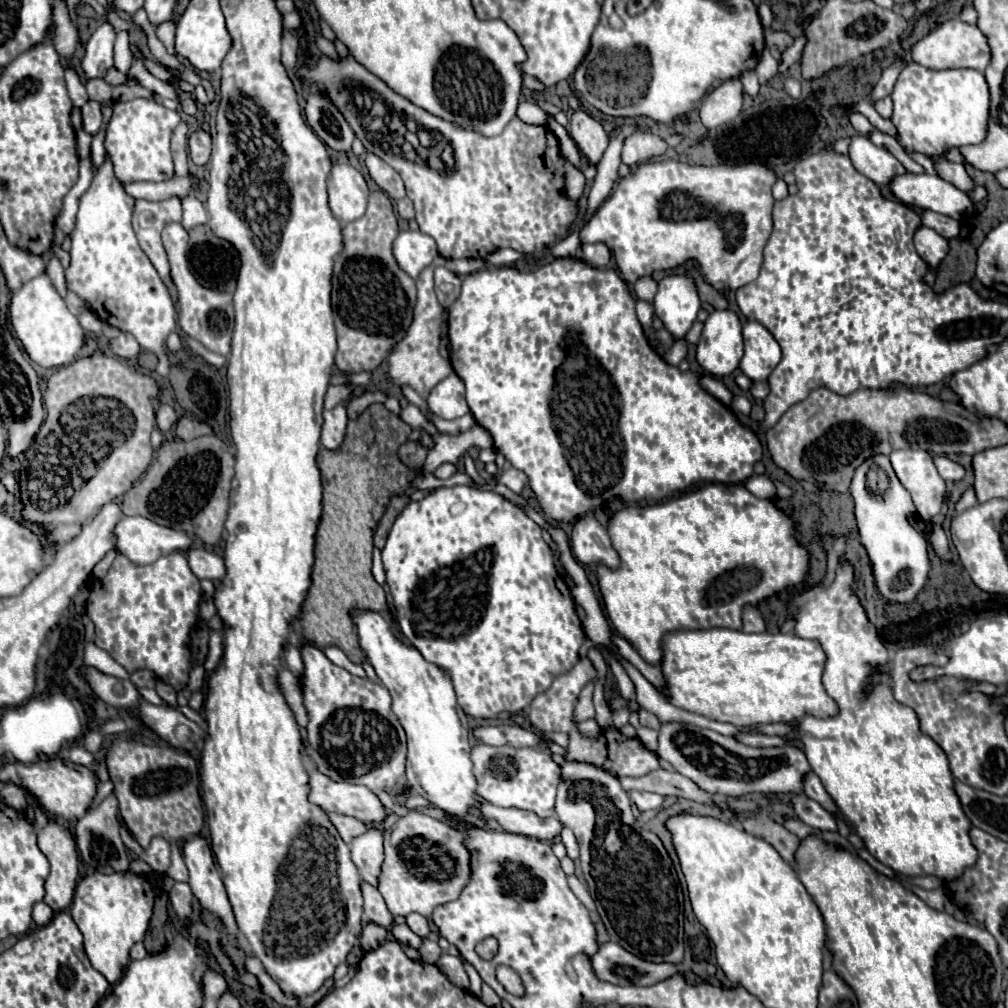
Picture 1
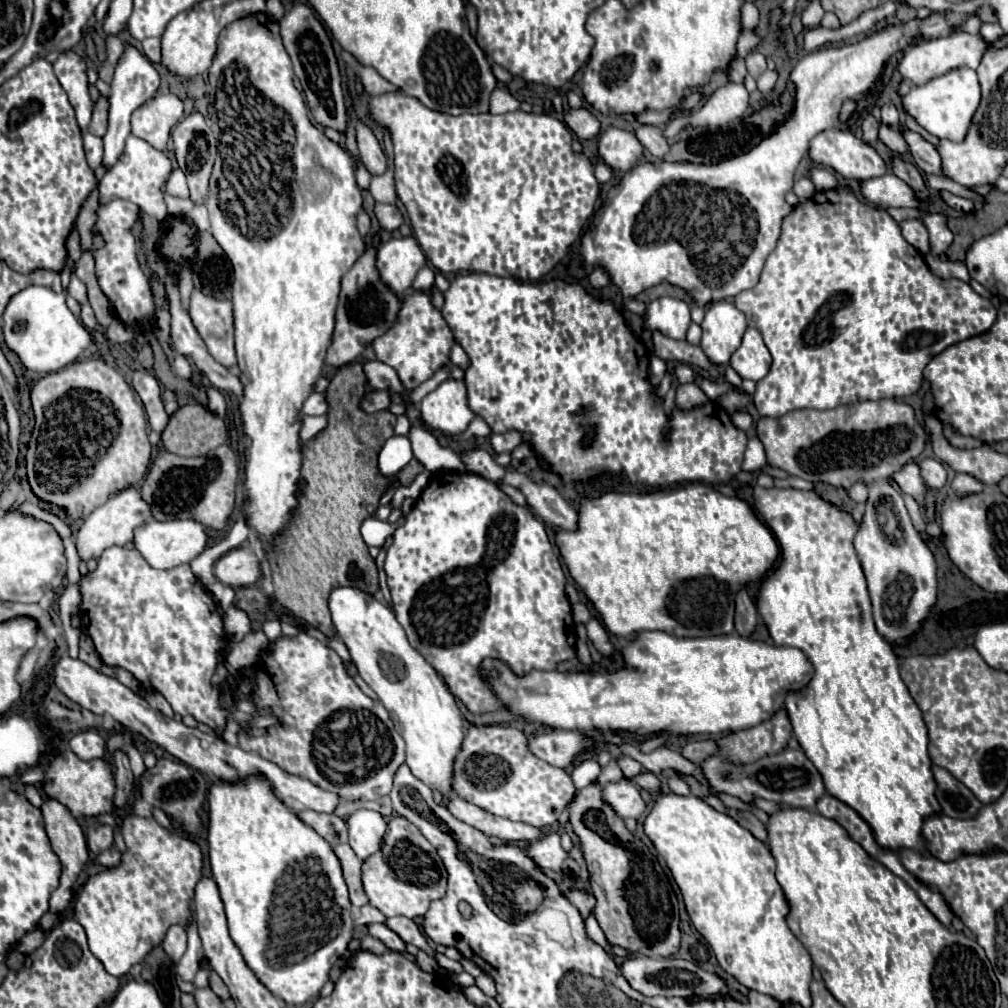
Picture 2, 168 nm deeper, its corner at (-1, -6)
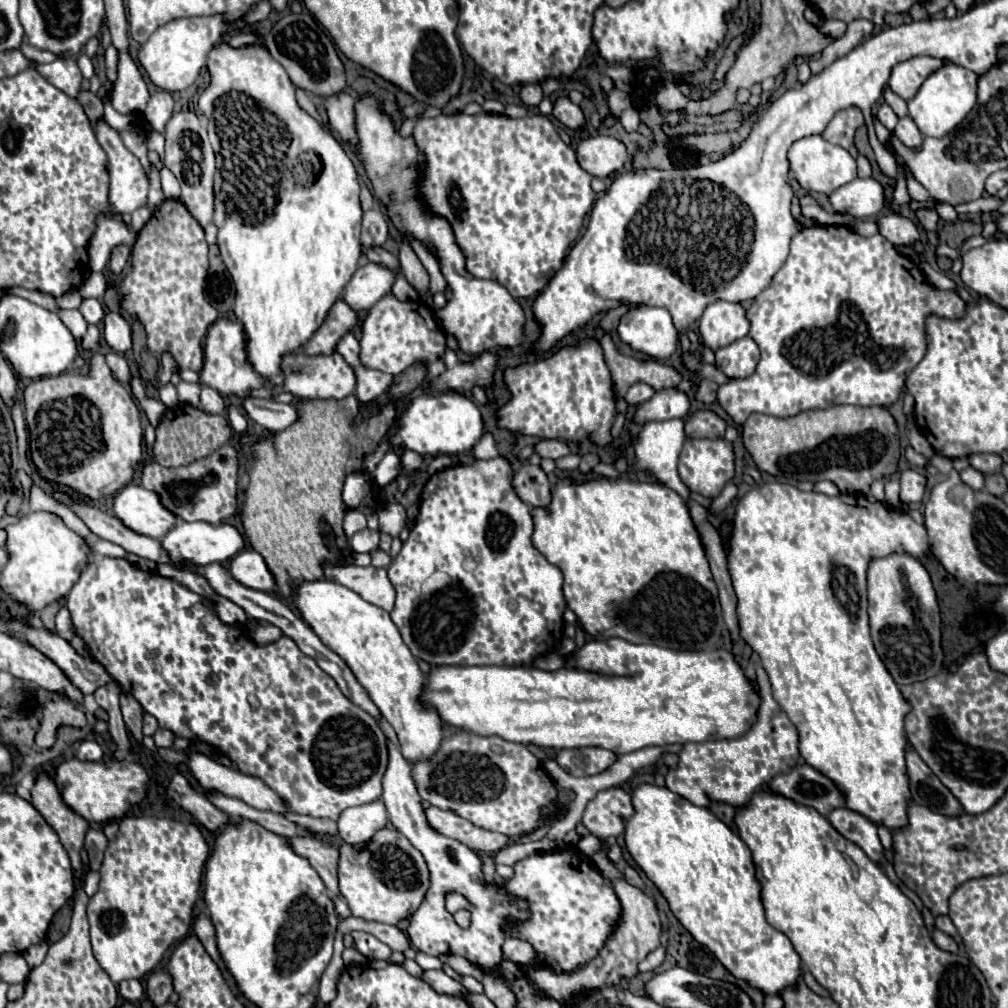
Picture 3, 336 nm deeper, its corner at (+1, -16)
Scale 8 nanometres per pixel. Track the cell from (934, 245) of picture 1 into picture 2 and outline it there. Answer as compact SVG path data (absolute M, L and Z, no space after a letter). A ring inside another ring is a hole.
M915 218L901 220L899 226L901 226L903 238L909 244L913 244L917 252L929 254L929 234L927 234L927 228L925 228L925 224L921 220L915 220Z

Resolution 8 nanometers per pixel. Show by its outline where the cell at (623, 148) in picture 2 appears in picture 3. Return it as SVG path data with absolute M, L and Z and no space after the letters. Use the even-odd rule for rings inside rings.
M591 136L579 144L579 164L593 176L607 178L613 172L623 170L629 160L627 148L613 136Z

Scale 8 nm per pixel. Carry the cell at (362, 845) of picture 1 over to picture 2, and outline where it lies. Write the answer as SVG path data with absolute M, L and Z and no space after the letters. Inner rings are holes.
M361 808L347 818L349 846L361 860L365 860L369 854L375 854L381 848L385 826L387 820L377 810Z

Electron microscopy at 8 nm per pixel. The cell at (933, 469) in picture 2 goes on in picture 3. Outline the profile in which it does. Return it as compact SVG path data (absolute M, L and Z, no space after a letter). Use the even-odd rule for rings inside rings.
M905 470L899 478L901 484L901 502L921 502L927 488L927 478L917 470Z

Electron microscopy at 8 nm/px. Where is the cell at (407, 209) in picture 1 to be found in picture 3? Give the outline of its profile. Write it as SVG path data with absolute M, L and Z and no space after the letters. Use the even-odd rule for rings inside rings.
M367 210L363 214L363 230L361 230L363 246L383 246L387 240L387 232L389 232L387 218L379 210Z

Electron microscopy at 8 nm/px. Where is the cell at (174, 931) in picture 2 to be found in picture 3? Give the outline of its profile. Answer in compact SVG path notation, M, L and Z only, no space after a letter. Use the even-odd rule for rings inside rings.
M165 970L165 972L153 972L149 976L149 982L147 982L147 994L149 998L155 1002L155 1006L163 1006L167 1004L169 996L173 994L173 980L171 980L171 974Z

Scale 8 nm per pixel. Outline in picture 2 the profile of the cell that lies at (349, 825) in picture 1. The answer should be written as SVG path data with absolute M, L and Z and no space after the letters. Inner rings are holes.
M303 810L295 812L307 826L311 826L323 840L329 844L343 844L347 842L347 830L345 830L345 820L333 814L319 814L313 810Z

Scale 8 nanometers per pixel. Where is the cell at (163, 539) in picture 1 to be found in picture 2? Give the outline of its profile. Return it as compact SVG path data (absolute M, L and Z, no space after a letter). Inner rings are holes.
M149 520L145 526L135 530L135 548L143 554L143 558L153 568L175 568L179 564L187 564L197 558L207 548L209 534L205 526L197 520Z

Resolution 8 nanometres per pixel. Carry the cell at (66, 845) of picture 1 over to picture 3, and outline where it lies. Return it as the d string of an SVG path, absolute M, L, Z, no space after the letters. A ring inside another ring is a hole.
M41 774L37 778L37 782L31 790L31 796L33 796L31 804L41 812L45 822L57 832L57 836L59 836L59 840L71 860L71 868L73 868L75 878L81 878L83 866L81 866L79 854L83 848L87 822L63 804L55 782L47 774Z

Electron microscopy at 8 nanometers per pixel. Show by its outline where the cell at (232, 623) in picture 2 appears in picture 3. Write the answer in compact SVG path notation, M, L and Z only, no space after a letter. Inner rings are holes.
M217 596L215 598L215 610L217 616L225 622L225 624L245 624L247 622L247 614L243 608L239 608L237 604L233 604L231 600Z

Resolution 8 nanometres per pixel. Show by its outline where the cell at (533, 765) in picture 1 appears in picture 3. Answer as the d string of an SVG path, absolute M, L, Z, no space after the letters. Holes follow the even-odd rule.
M459 730L451 738L445 738L439 752L431 760L417 762L413 766L413 778L423 802L441 810L451 810L475 826L501 832L511 840L519 840L521 836L535 832L543 824L545 812L557 804L557 788L553 778L523 744L507 742L499 736L477 736L467 730Z

